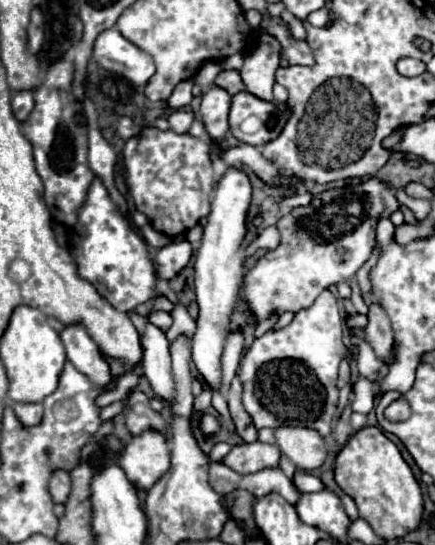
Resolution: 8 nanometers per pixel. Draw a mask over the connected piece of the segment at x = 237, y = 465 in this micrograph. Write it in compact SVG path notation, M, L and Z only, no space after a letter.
M252 442L252 444L238 444L234 446L224 458L222 464L232 468L238 474L252 474L268 466L278 466L280 448L276 444Z

